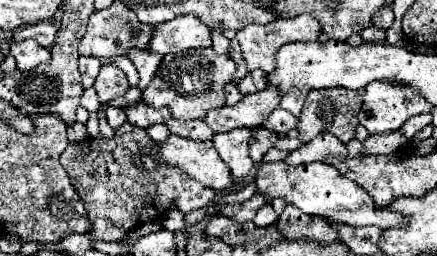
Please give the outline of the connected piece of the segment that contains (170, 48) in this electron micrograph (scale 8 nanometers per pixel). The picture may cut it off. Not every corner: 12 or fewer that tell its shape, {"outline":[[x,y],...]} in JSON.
{"outline":[[197,16],[155,28],[149,50],[177,54],[209,48],[211,30]]}

